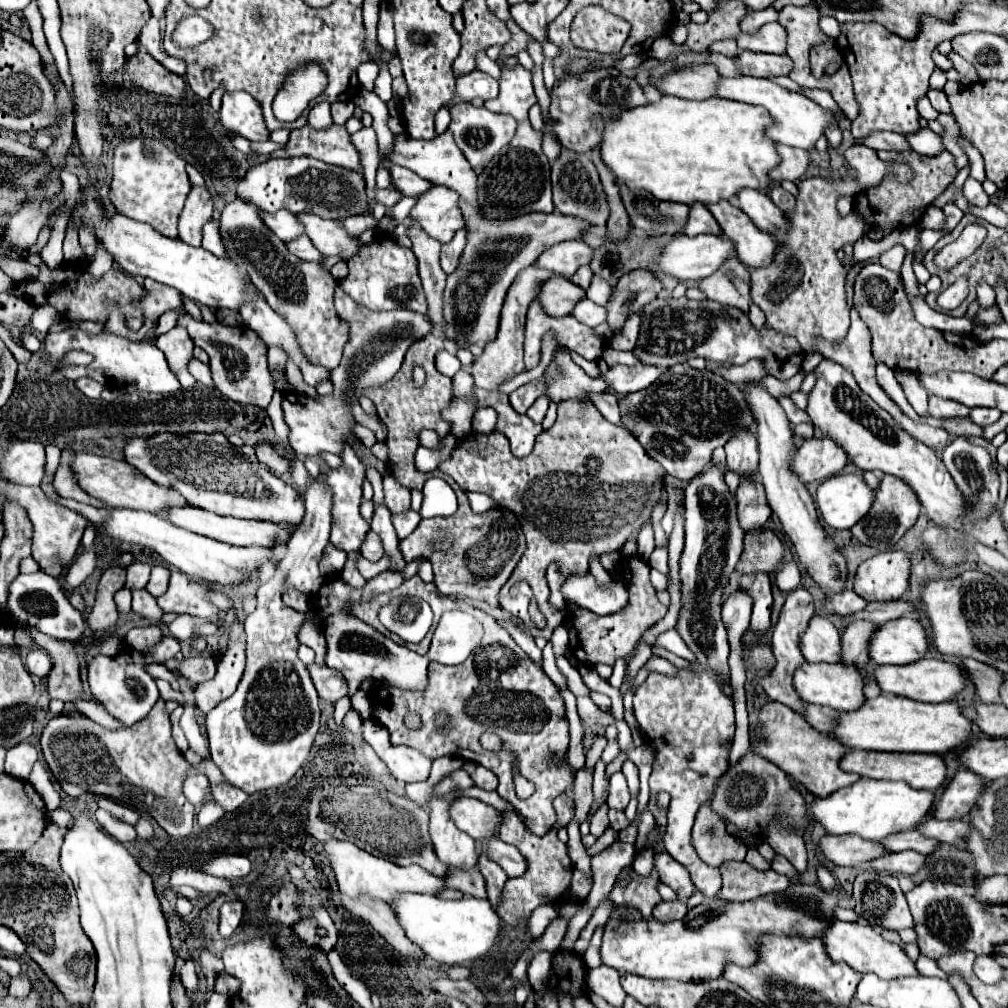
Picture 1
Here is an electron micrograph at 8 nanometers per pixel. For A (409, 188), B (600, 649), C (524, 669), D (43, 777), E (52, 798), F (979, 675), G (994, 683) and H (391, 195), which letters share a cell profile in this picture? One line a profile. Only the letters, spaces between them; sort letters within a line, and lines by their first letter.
A
B
C
D E
F G
H

